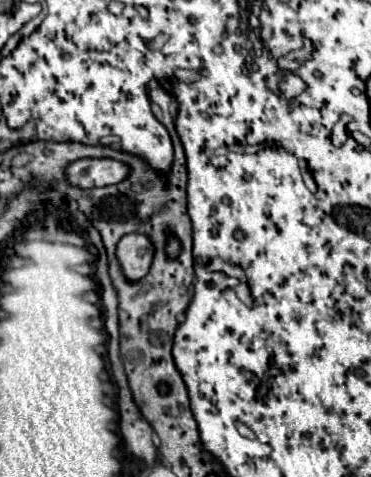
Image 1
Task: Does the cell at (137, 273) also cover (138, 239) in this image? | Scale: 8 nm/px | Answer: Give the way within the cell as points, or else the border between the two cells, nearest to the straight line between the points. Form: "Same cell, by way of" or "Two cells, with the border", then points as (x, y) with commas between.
Same cell, by way of (129, 259)

